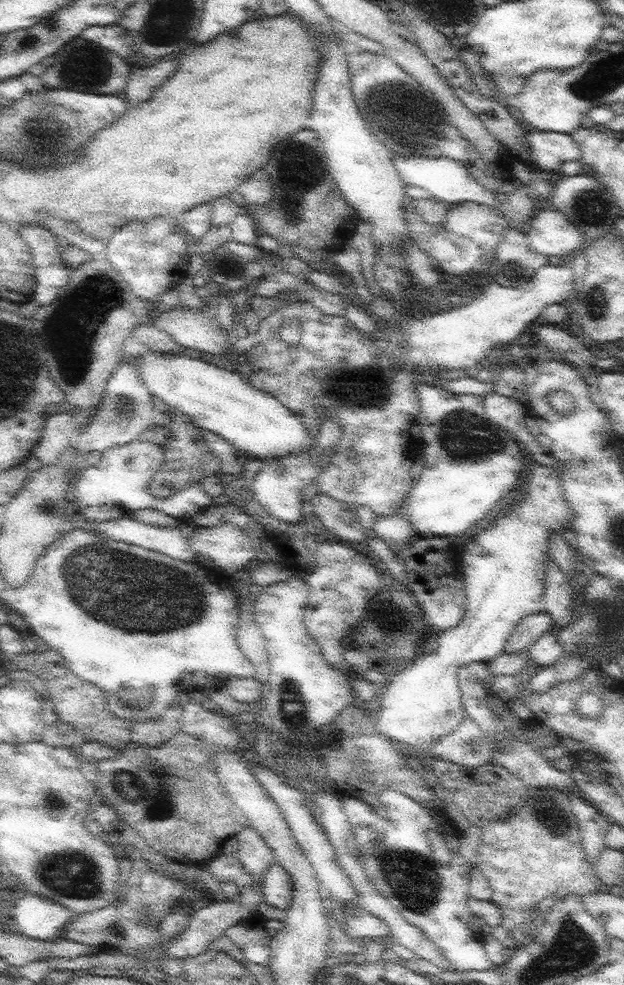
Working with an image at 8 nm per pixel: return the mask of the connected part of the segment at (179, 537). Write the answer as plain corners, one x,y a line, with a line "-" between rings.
125,514
117,520
100,522
93,531
103,537
161,552
174,560
188,562
196,558
194,549
191,549
191,544
179,527
150,526
135,520
131,514

